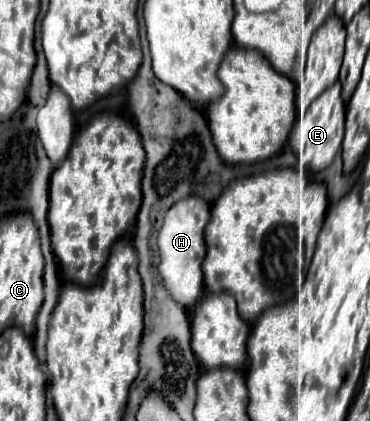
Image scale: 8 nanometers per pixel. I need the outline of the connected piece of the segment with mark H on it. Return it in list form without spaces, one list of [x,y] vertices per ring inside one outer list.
[[[188,195],[168,209],[164,225],[158,233],[158,247],[162,255],[160,275],[174,301],[178,301],[188,311],[192,311],[192,307],[196,305],[196,301],[202,297],[204,291],[202,259],[206,257],[206,245],[202,243],[202,231],[208,221],[210,221],[210,205],[198,195]]]

